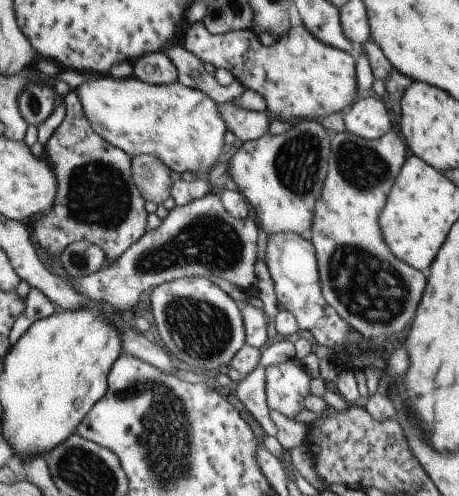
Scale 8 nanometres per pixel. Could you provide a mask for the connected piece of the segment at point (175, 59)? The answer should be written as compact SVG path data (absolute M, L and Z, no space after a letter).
M163 45L158 52L163 53L175 65L176 79L181 85L203 92L215 103L233 101L233 99L237 99L243 93L243 85L235 80L228 86L217 85L213 75L209 75L202 69L202 61L199 61L187 49L183 49L181 45L168 46Z

